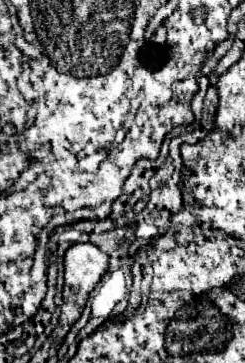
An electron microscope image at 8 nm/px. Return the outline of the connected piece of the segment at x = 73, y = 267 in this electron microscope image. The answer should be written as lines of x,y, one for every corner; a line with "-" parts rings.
76,243
64,255
64,305
60,325
74,325
88,301
90,291
108,271
108,255
92,243

